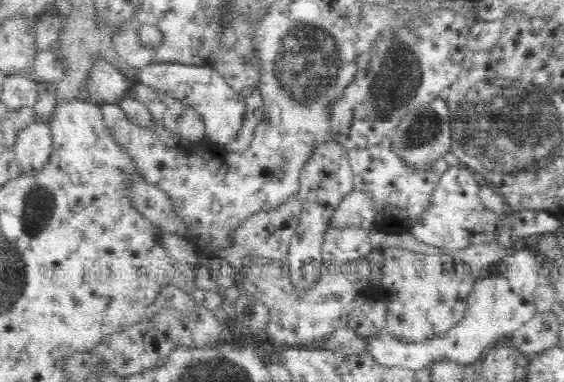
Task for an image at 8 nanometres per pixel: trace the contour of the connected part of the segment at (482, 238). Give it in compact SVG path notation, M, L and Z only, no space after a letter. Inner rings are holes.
M452 163L433 190L431 204L425 209L422 219L410 229L413 238L429 246L447 249L454 254L473 244L496 242L508 217L505 212L496 214L485 209L477 197L477 192L478 186L474 183L473 171L467 166Z

